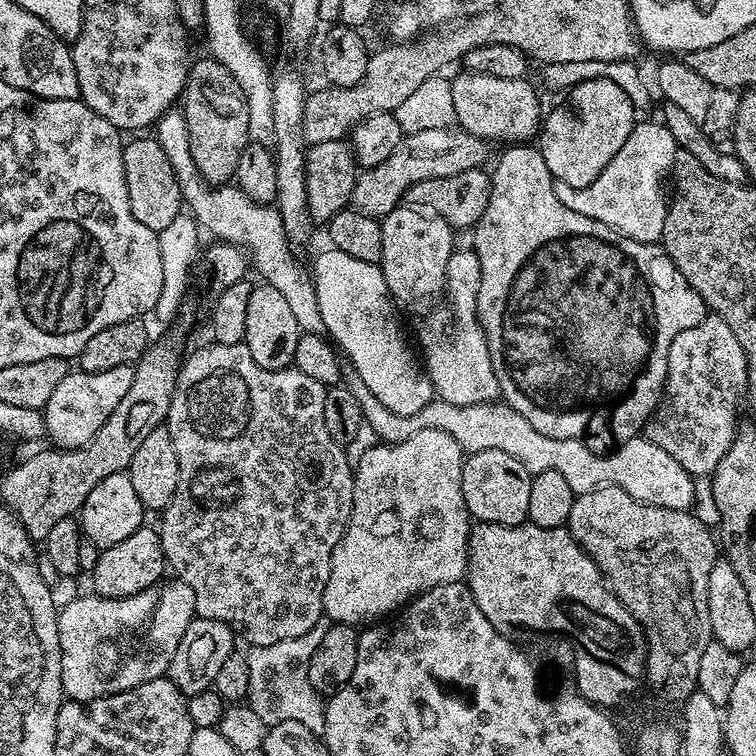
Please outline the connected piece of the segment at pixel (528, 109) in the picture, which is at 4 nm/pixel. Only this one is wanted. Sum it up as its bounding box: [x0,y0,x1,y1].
[451,70,542,142]

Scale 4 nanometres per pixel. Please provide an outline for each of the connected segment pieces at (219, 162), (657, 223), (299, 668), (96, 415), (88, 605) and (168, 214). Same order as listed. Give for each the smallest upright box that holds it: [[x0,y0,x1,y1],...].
[[182,58,250,186],[554,122,677,242],[246,623,325,734],[42,365,134,449],[56,579,197,700],[122,138,182,233]]

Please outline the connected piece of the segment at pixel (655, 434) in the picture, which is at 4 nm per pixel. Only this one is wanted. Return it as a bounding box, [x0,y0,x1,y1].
[643,314,747,477]

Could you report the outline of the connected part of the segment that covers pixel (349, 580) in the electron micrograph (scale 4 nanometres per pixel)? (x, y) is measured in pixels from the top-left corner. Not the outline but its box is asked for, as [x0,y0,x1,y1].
[324,428,473,626]

